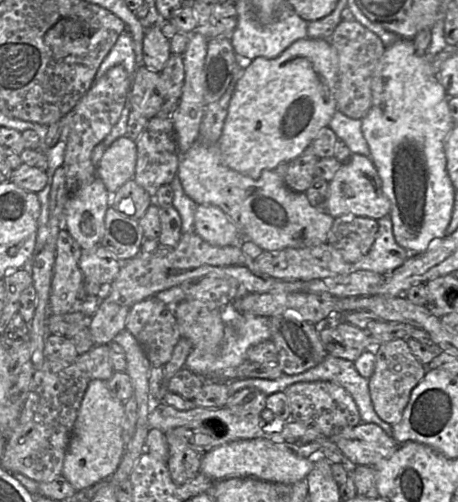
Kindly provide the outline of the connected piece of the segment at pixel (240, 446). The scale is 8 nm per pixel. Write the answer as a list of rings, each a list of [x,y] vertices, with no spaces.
[[[255,438],[235,440],[206,452],[200,472],[213,480],[253,477],[270,483],[294,484],[306,479],[313,467],[312,459],[297,455],[285,445]]]

